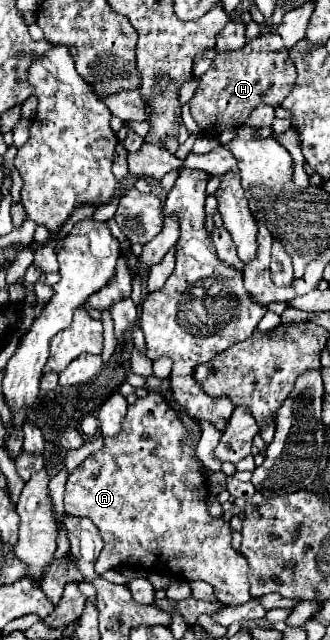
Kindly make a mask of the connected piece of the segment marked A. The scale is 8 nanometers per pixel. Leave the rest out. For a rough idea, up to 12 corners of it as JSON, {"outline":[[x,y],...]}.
{"outline":[[162,395],[68,477],[118,565],[250,601],[248,561]]}

